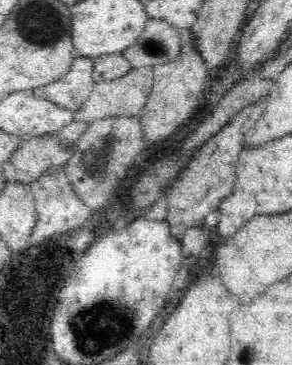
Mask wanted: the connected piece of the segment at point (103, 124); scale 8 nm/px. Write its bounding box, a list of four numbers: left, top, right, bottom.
[65,117,147,212]

